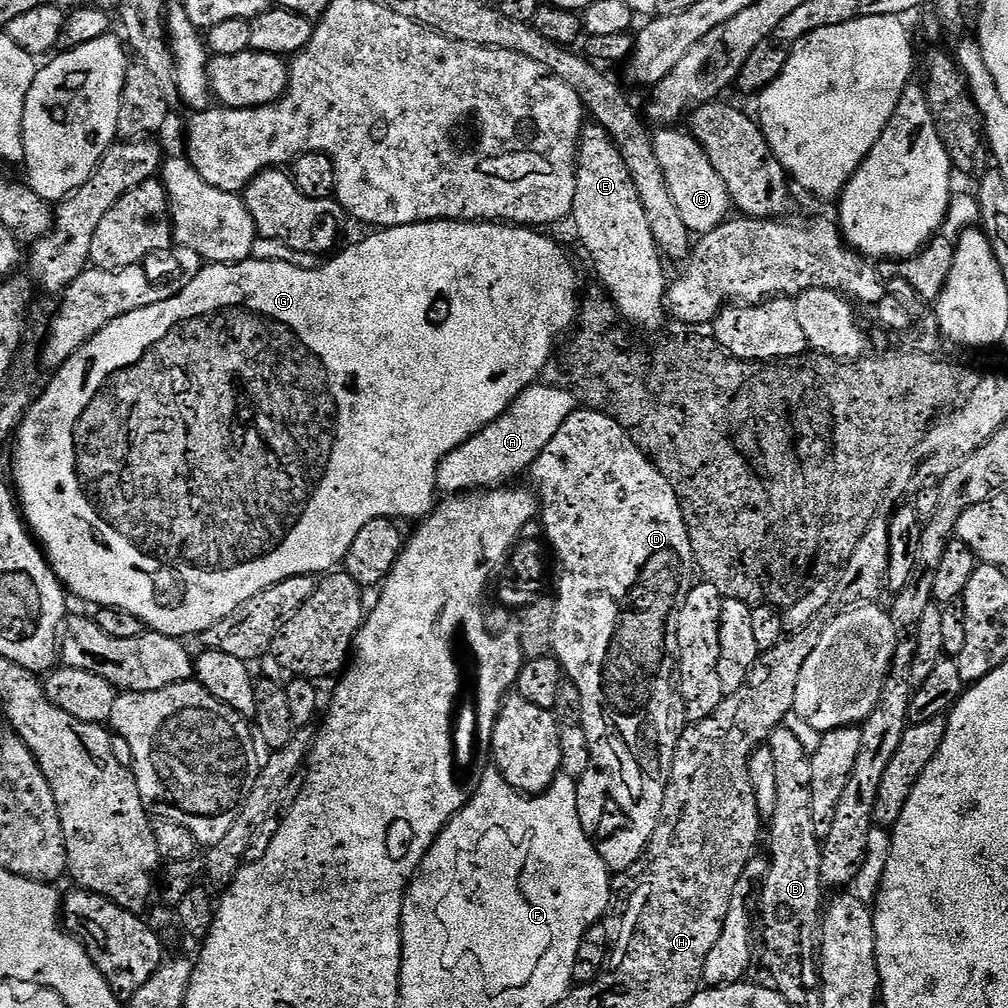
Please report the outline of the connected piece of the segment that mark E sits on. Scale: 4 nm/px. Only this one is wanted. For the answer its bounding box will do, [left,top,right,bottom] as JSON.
[570,126,670,330]

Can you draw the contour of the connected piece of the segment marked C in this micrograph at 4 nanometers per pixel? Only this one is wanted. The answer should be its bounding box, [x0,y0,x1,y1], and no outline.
[652,128,733,234]

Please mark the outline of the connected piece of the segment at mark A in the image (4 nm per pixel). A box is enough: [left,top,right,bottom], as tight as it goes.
[437,382,579,495]

